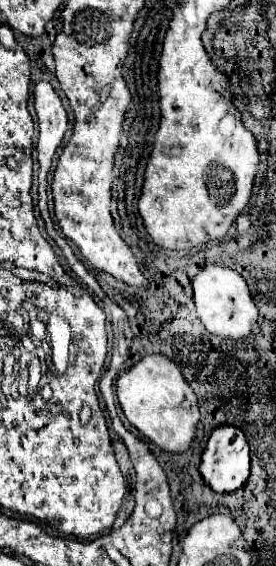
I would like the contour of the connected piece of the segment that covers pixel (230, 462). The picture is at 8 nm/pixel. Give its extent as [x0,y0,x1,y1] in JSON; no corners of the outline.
[199,424,251,494]

